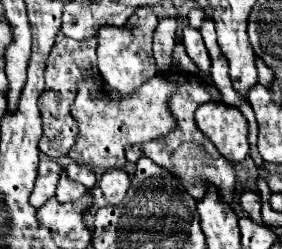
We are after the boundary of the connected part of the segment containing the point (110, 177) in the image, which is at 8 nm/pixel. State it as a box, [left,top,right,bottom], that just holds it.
[98,170,130,204]

